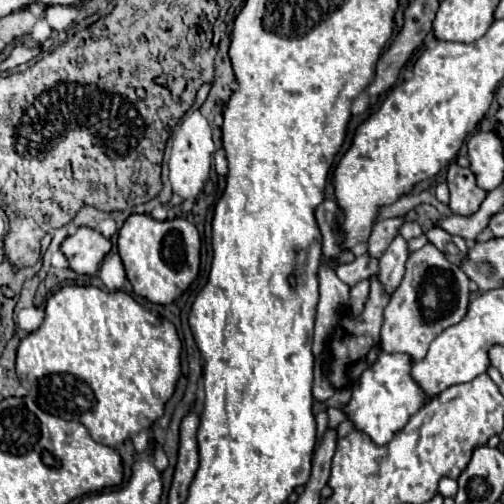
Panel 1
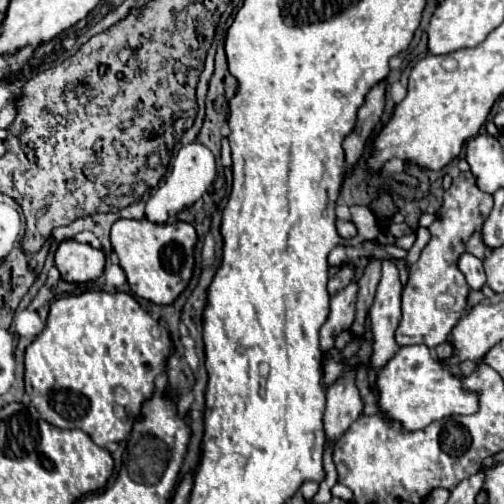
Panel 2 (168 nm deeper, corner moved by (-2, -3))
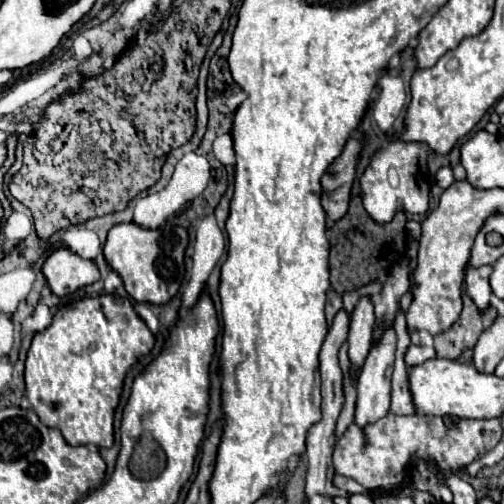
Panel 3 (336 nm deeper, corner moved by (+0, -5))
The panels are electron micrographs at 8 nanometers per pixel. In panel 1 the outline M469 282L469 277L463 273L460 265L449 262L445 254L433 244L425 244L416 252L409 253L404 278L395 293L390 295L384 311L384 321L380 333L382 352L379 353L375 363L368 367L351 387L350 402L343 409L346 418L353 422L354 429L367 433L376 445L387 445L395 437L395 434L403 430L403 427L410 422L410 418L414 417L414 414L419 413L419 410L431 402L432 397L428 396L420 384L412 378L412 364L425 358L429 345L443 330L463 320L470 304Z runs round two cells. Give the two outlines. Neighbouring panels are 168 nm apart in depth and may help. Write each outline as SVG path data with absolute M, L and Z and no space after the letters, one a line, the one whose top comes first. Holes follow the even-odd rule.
M428 243L416 252L410 252L404 278L395 293L390 295L384 311L384 321L380 333L380 348L382 348L382 351L388 354L408 354L414 363L423 360L434 338L437 338L449 326L461 322L467 314L470 304L469 282L469 277L463 273L460 265L449 262L445 254L438 250L435 245Z
M382 351L375 363L351 387L350 402L343 409L346 418L353 422L354 429L367 433L376 445L387 445L410 422L414 414L431 402L432 397L412 378L413 363L408 354L388 354Z

